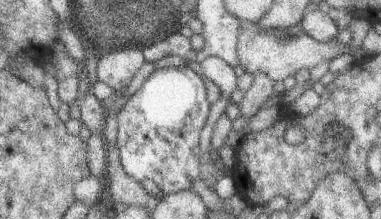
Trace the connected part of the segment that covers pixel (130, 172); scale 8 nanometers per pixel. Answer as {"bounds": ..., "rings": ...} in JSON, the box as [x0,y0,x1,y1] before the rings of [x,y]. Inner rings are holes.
{"bounds":[116,65,210,195],"rings":[[[179,65],[154,71],[116,113],[116,144],[125,174],[141,182],[148,178],[164,195],[189,189],[199,176],[197,148],[210,104],[198,73]]]}

